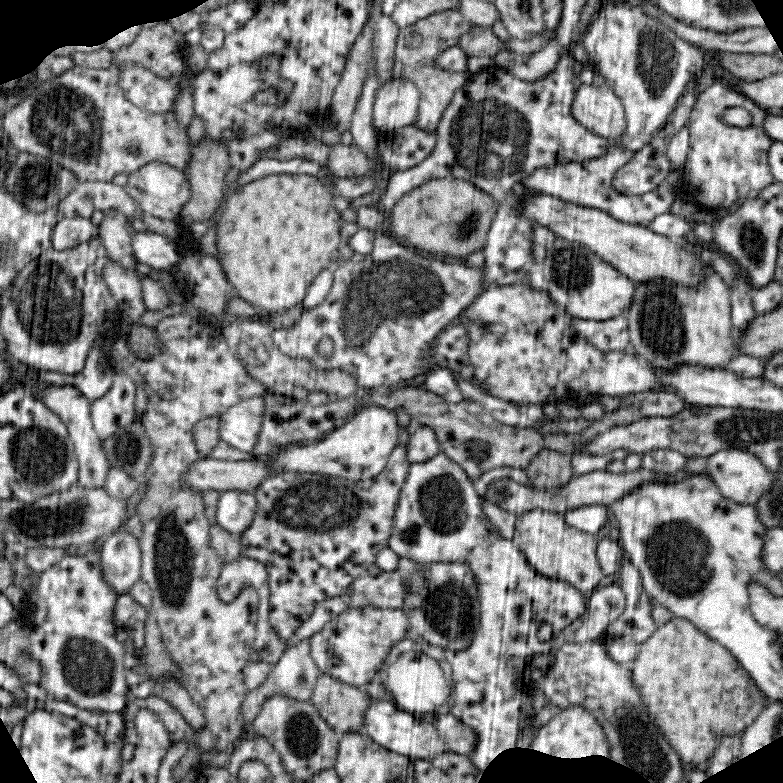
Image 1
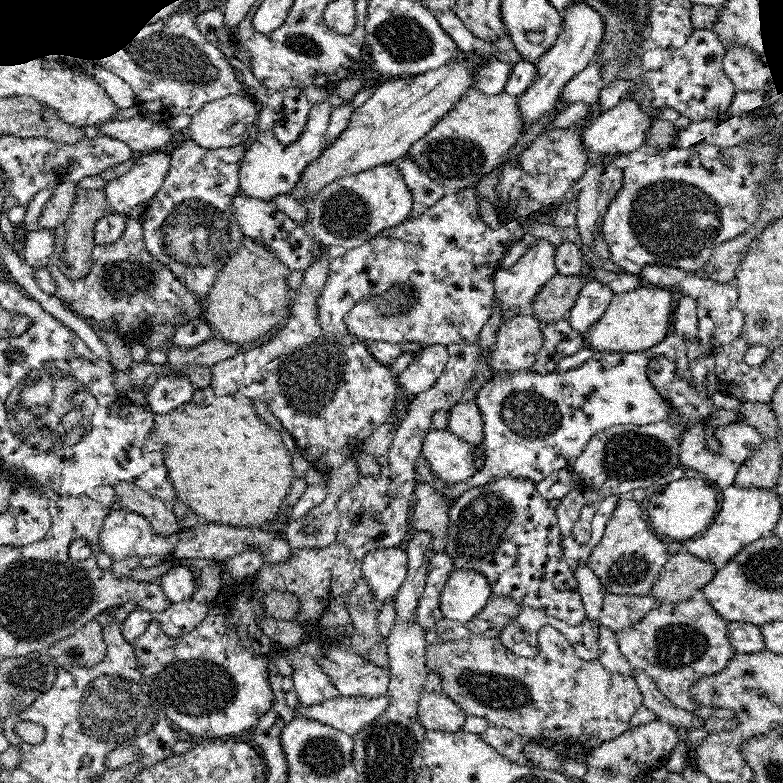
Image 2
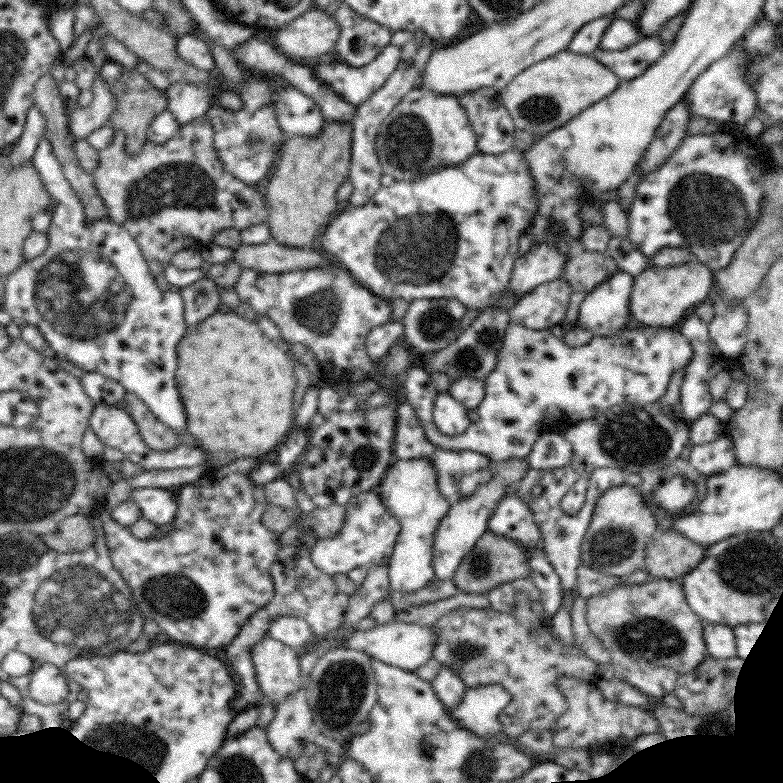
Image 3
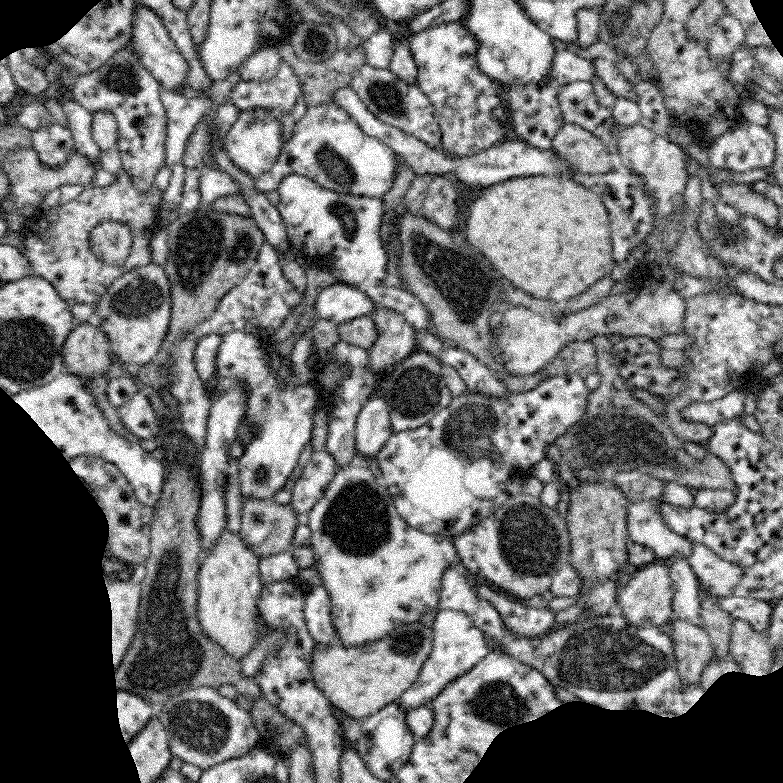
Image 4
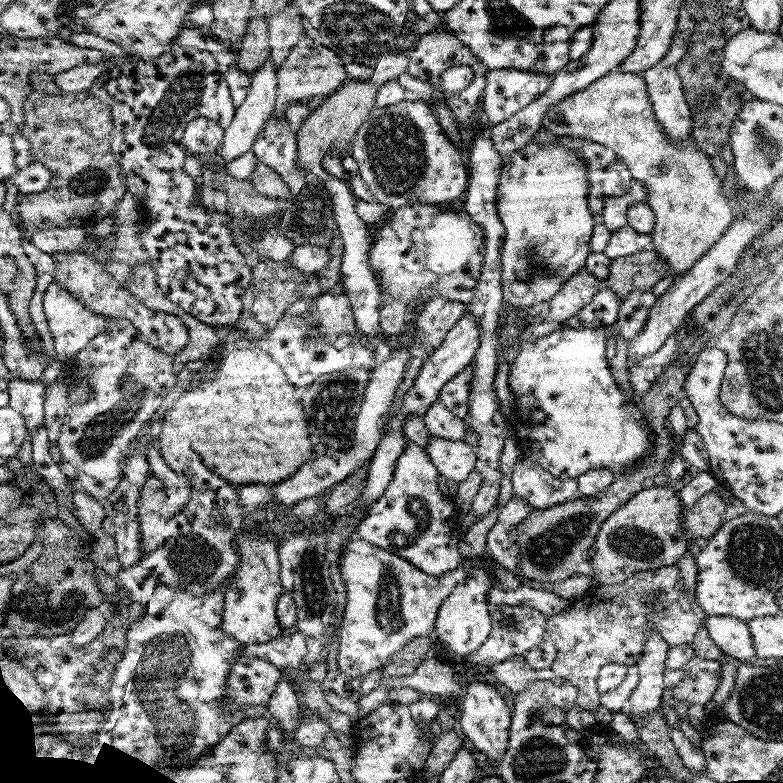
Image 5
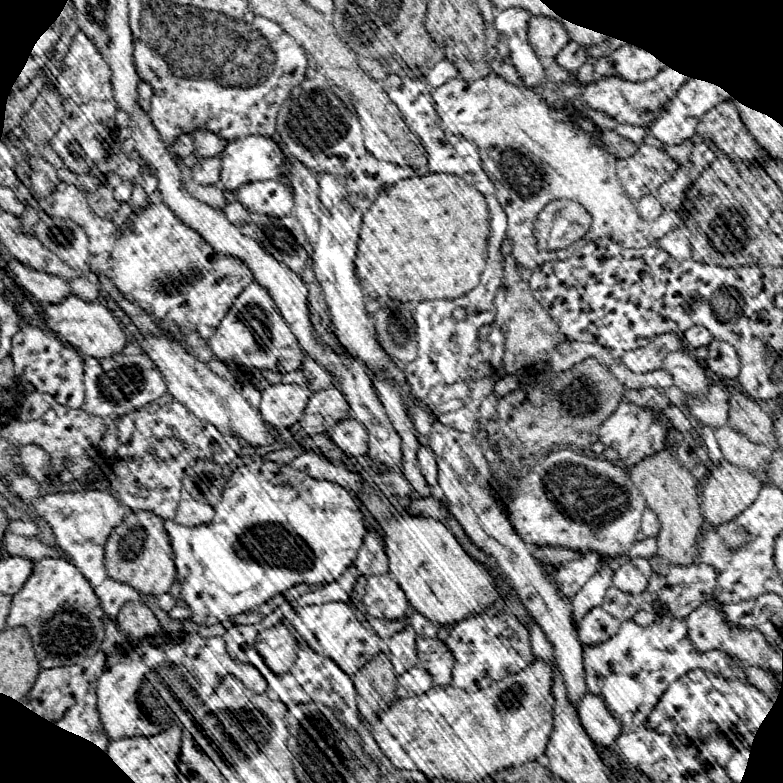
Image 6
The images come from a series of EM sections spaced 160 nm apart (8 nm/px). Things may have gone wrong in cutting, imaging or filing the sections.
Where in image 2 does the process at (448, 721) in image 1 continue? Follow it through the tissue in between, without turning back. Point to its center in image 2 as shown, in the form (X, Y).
(762, 471)

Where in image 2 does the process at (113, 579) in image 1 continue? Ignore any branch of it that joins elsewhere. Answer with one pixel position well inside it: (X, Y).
(438, 711)

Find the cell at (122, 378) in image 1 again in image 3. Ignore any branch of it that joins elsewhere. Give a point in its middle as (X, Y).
(293, 632)

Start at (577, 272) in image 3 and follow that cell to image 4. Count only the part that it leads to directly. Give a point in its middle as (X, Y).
(267, 528)

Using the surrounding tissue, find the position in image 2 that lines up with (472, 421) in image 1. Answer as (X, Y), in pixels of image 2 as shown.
(466, 355)

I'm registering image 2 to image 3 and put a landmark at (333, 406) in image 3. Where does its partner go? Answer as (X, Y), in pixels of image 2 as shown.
(333, 470)

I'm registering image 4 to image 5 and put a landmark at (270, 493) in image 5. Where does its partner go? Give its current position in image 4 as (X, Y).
(481, 180)

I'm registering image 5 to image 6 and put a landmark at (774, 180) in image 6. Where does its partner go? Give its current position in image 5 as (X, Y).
(21, 164)

